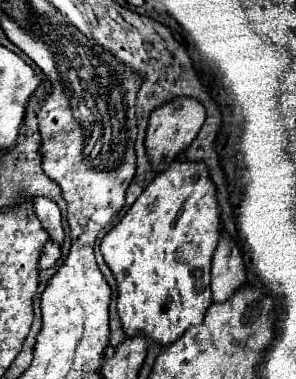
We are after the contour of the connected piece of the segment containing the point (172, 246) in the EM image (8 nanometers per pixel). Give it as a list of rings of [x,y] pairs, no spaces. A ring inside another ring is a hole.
[[[176,162],[158,174],[138,196],[126,216],[100,242],[104,262],[112,270],[118,284],[118,316],[126,336],[144,334],[160,346],[176,342],[190,326],[202,324],[212,304],[210,264],[220,240],[220,210],[216,188],[208,176],[208,168],[200,162]]]

